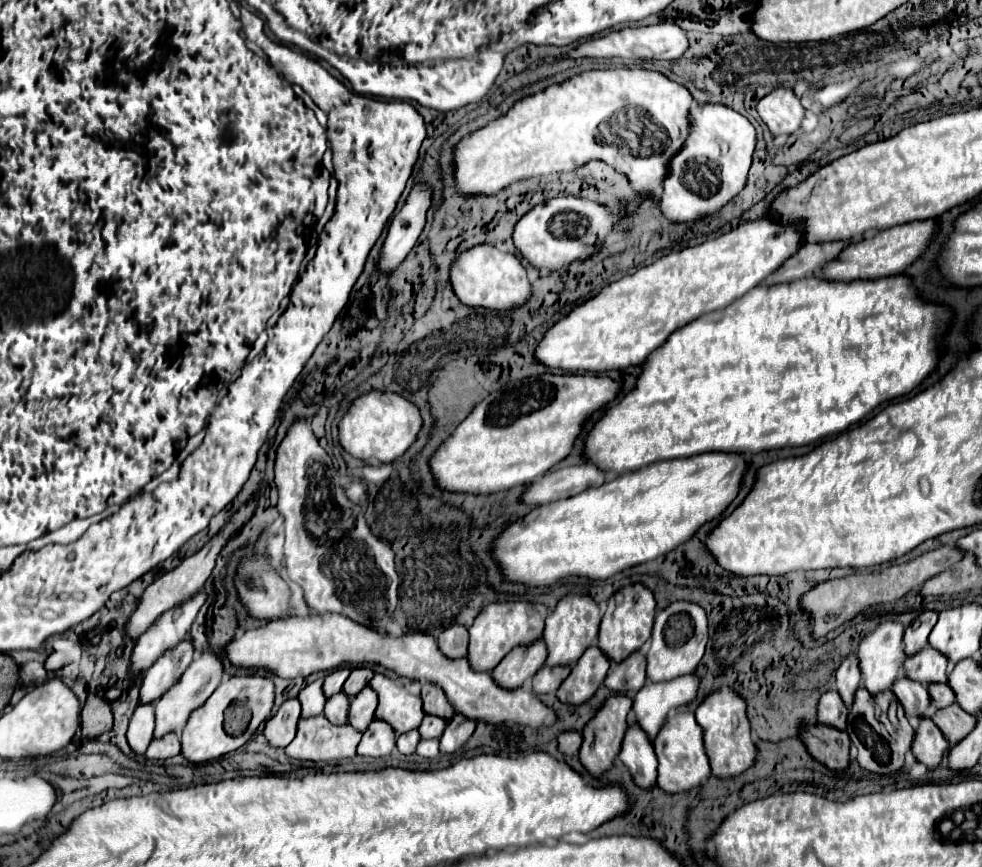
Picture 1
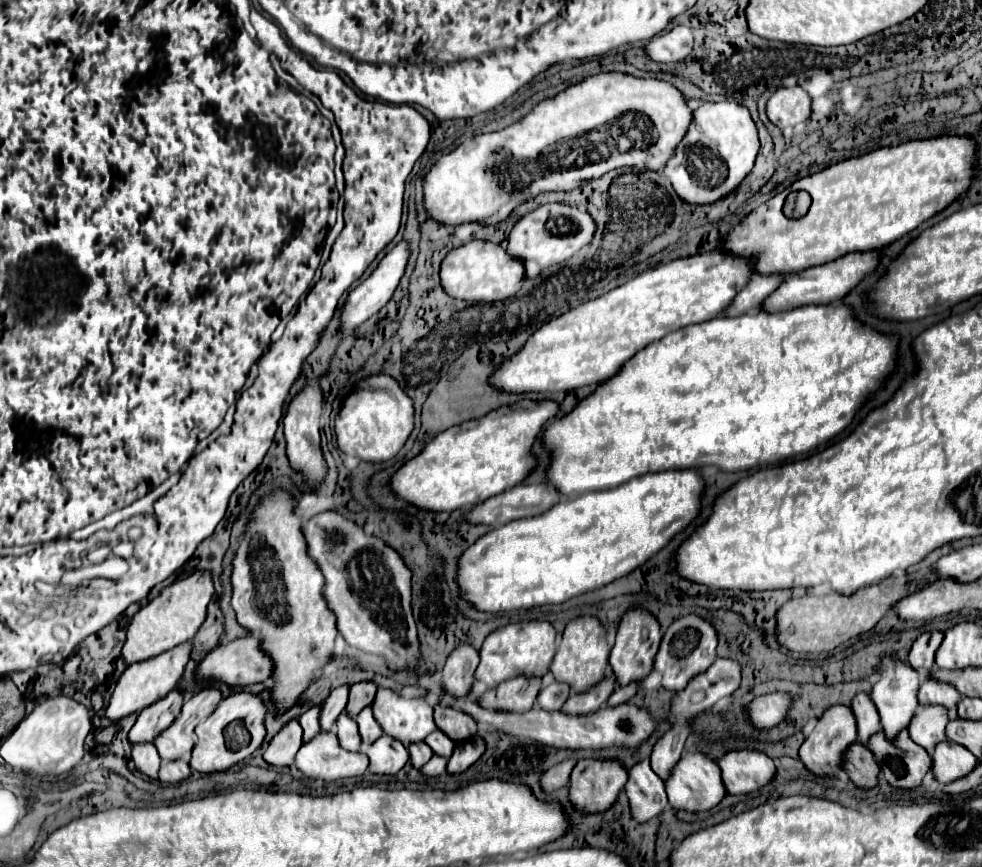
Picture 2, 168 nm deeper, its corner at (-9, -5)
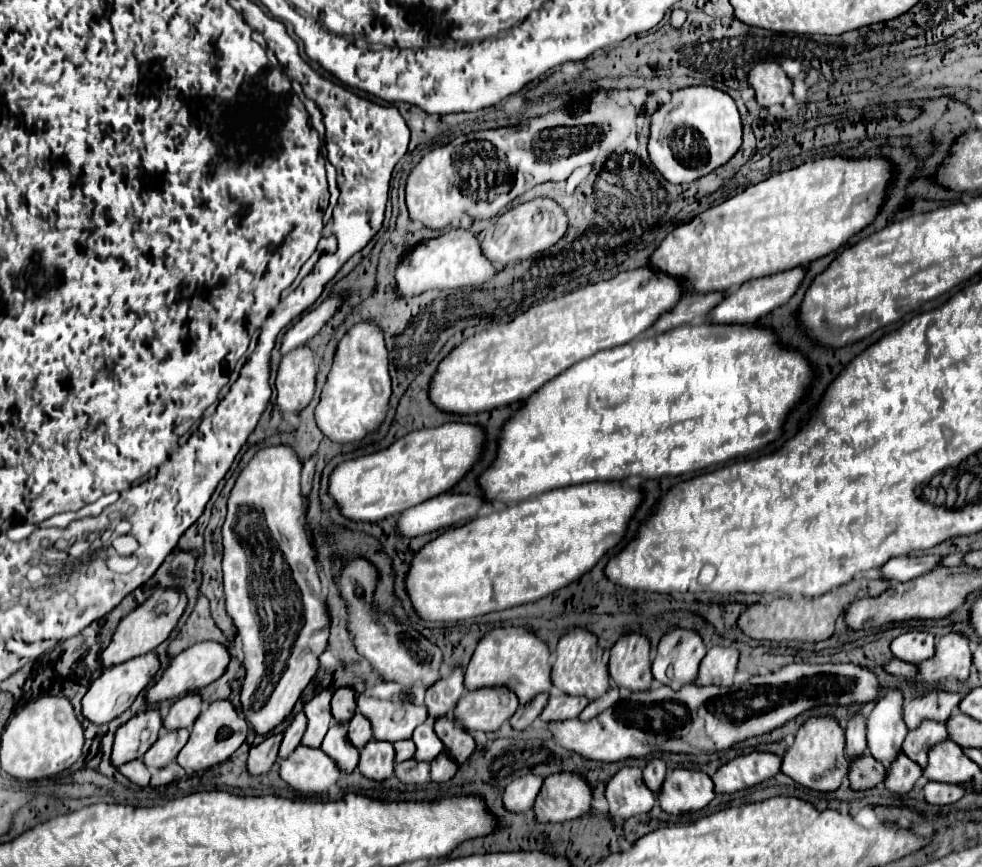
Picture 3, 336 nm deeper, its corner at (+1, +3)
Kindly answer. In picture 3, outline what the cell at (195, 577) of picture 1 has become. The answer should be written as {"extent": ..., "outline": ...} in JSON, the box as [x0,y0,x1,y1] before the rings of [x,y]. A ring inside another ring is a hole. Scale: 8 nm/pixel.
{"extent":[100,590,186,668],"outline":[[[156,590],[144,604],[140,604],[136,610],[132,610],[126,618],[120,620],[118,630],[114,632],[110,646],[100,656],[102,666],[110,668],[110,666],[122,664],[126,660],[132,660],[136,656],[142,656],[146,652],[152,652],[176,628],[178,618],[182,616],[184,608],[186,608],[186,596],[184,594],[180,594],[176,590]]]}

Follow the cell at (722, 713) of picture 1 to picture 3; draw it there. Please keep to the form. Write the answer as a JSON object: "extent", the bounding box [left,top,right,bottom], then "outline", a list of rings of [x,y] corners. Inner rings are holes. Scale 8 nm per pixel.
{"extent":[714,752,782,794],"outline":[[[752,752],[748,756],[740,756],[726,766],[722,766],[714,776],[714,790],[718,794],[732,794],[742,788],[756,786],[778,774],[782,760],[776,754]]]}

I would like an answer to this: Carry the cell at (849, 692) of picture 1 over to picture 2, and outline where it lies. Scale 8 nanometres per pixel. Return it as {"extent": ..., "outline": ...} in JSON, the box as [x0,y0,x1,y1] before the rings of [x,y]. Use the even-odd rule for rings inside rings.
{"extent":[852,692,882,744],"outline":[[[858,692],[852,700],[852,712],[856,716],[858,722],[858,736],[860,742],[866,744],[866,740],[876,734],[882,726],[880,726],[880,716],[878,710],[874,706],[874,702],[870,700],[870,696],[866,692]]]}

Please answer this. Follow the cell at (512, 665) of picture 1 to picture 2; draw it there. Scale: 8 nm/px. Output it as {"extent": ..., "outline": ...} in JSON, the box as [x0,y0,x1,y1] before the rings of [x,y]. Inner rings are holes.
{"extent":[480,678,542,712],"outline":[[[510,678],[504,680],[494,690],[488,690],[480,696],[480,704],[484,708],[496,710],[512,710],[512,712],[526,712],[534,706],[536,696],[542,688],[542,678]]]}

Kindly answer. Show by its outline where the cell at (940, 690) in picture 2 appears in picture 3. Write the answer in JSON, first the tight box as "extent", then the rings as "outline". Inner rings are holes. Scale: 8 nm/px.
{"extent":[902,692,962,730],"outline":[[[928,692],[920,698],[914,698],[912,702],[904,704],[902,718],[906,722],[906,728],[914,730],[924,720],[934,720],[934,722],[946,724],[948,718],[956,712],[960,700],[962,700],[962,696],[956,692]]]}

